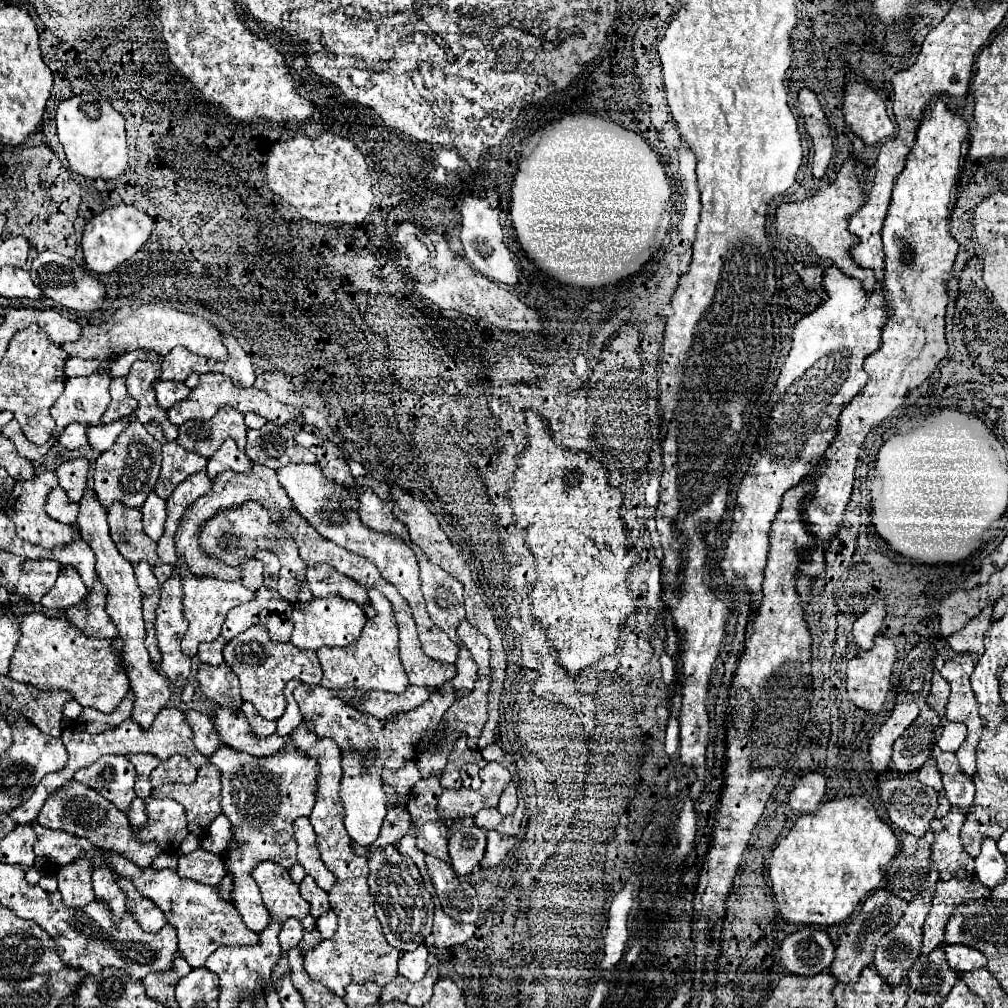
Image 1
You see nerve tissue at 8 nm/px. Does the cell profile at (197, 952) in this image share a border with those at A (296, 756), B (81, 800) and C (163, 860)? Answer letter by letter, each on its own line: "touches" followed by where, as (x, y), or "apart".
A: touches (243, 920)
B: touches (127, 858)
C: touches (163, 868)

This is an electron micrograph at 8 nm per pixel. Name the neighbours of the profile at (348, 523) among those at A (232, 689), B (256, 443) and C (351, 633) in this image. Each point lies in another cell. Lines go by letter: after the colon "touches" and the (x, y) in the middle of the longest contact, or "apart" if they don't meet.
A: apart
B: touches (296, 463)
C: apart

